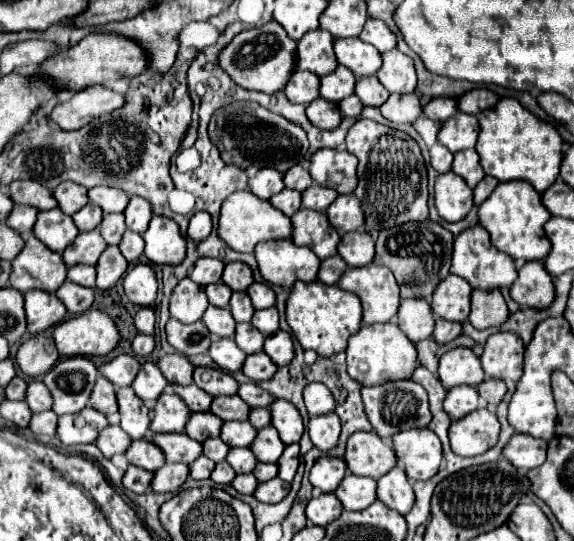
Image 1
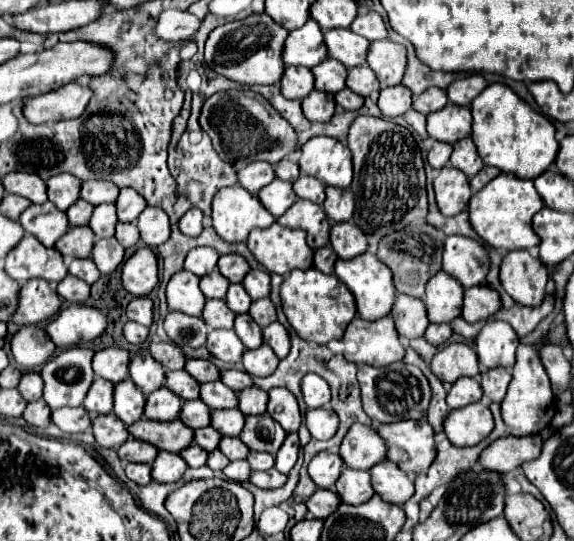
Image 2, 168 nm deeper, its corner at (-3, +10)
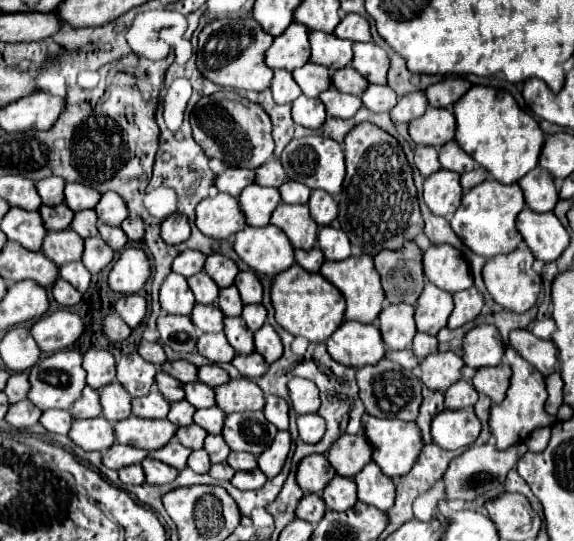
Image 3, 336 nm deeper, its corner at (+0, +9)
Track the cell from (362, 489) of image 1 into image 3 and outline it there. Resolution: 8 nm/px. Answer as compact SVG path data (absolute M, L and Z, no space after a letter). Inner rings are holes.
M334 476L328 486L322 490L322 500L326 502L326 508L330 510L348 510L348 506L356 504L356 484L352 478Z

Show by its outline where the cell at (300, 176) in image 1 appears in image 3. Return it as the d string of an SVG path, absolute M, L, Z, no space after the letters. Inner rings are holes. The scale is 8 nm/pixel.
M268 160L262 166L258 166L254 172L256 172L254 182L260 184L260 186L274 186L274 188L278 188L286 180L284 168L280 166L278 160Z

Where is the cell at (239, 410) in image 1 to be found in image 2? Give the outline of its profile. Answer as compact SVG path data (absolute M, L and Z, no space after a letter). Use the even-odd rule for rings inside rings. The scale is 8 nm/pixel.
M211 381L201 385L201 399L211 407L211 409L233 409L239 405L239 397L233 389L227 389L225 383L221 381Z

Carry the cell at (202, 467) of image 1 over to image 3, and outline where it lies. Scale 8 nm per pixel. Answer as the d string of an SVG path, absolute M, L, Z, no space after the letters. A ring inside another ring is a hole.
M174 440L174 442L168 442L166 446L162 446L162 448L158 448L158 450L148 452L148 458L160 460L160 462L164 462L164 464L170 464L170 466L174 466L176 470L186 468L188 456L190 456L190 450L184 448L184 446L180 446L176 440Z

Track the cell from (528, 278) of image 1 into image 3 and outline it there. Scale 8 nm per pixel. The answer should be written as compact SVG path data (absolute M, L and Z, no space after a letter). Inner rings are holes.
M520 244L514 252L506 254L506 256L494 256L492 260L488 260L484 264L482 278L484 278L488 294L494 298L496 304L500 304L502 308L512 310L512 312L526 312L536 304L540 288L542 288L542 280L540 280L540 274L534 272L532 262L534 262L532 252L528 250L528 246Z

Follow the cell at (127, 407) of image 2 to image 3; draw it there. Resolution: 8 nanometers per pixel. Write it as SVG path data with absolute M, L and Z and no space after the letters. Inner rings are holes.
M110 382L104 388L100 388L100 404L102 404L102 414L110 424L116 424L118 420L124 420L130 416L130 394L118 384Z

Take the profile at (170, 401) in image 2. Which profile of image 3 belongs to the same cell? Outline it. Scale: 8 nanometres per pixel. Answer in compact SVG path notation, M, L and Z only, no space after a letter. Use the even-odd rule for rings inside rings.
M154 388L144 398L132 398L132 414L138 418L166 418L170 402Z

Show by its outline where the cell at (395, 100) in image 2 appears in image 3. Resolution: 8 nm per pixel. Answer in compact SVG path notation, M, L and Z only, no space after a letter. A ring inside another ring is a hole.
M370 84L362 96L362 104L372 112L388 112L392 110L392 106L396 106L396 102L398 102L398 96L390 86Z

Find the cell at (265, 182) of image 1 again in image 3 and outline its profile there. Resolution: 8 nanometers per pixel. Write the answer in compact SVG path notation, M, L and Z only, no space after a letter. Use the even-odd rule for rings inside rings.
M226 168L222 174L214 178L214 186L218 188L218 192L226 192L234 198L238 198L240 192L252 182L254 182L254 170L246 168Z

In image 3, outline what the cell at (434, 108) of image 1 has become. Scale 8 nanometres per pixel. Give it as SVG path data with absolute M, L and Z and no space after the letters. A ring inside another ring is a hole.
M412 92L398 100L398 104L390 110L392 122L410 122L414 118L420 118L428 108L428 102L424 102L424 92Z

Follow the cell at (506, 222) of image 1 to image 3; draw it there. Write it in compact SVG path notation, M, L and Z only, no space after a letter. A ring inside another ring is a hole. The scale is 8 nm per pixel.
M484 180L462 196L462 204L450 220L450 228L454 234L470 248L474 254L482 258L494 258L498 254L508 254L516 250L522 242L520 232L516 230L516 214L524 210L524 194L520 194L518 184L500 184L496 180Z

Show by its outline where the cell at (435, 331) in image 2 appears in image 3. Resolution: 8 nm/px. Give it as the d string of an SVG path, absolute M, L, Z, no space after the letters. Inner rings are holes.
M420 332L414 336L412 352L414 352L414 356L416 356L418 360L426 358L428 354L434 354L436 350L438 350L438 340L436 340L434 336L430 336L430 334L420 334Z

